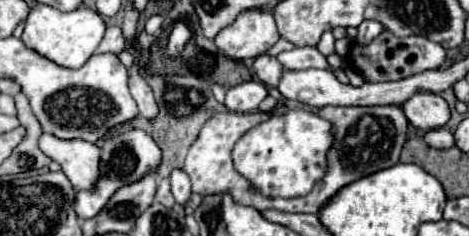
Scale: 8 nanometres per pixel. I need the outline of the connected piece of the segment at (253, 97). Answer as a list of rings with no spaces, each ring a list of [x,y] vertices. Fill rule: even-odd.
[[[247,81],[241,85],[235,85],[227,89],[227,99],[225,105],[231,111],[239,113],[251,113],[257,111],[257,105],[267,97],[267,87],[261,81]]]

